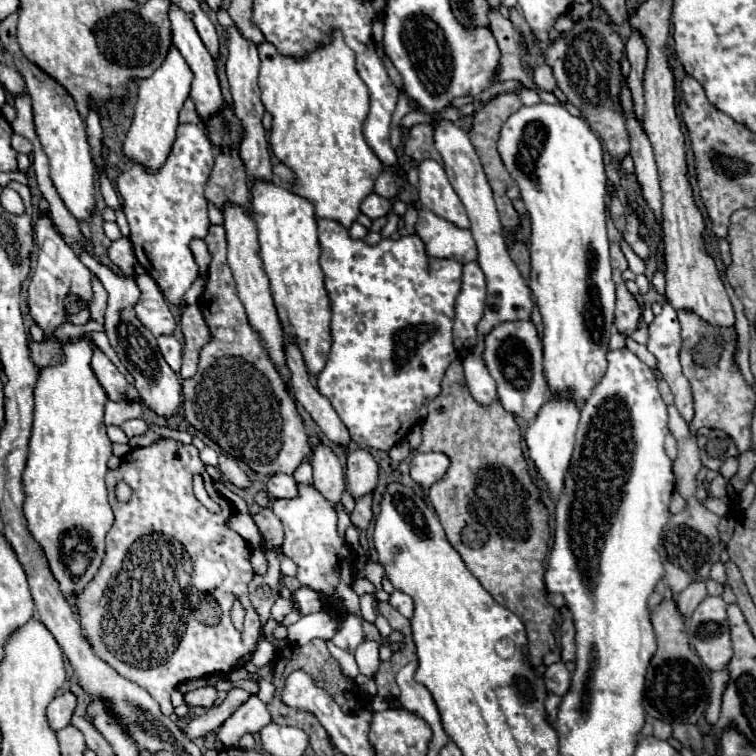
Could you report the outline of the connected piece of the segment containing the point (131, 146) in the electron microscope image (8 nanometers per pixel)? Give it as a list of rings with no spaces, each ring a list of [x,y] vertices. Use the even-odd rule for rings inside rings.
[[[171,48],[161,68],[153,72],[153,76],[139,80],[139,96],[135,104],[135,116],[131,128],[127,132],[127,140],[123,144],[123,154],[141,164],[147,172],[157,172],[161,164],[165,164],[165,156],[169,156],[169,148],[173,146],[177,124],[179,124],[179,110],[183,108],[185,98],[189,96],[189,88],[193,82],[193,72],[189,70],[187,62],[179,54],[177,48]]]

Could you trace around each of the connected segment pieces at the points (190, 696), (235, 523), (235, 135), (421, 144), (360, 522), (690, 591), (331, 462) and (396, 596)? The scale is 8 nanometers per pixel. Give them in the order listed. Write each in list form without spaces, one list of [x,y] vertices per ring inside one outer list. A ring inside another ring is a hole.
[[[203,686],[203,688],[197,688],[193,692],[187,692],[183,694],[185,698],[185,704],[189,708],[211,708],[217,700],[217,690],[213,686]]]
[[[233,512],[227,520],[229,528],[233,528],[237,534],[241,534],[247,542],[251,542],[255,548],[259,548],[259,542],[261,542],[261,534],[255,526],[255,522],[251,520],[249,514],[239,514],[239,512]]]
[[[227,106],[223,112],[215,114],[209,120],[207,126],[209,138],[217,148],[239,148],[241,142],[241,124],[235,118],[231,106]]]
[[[415,124],[413,128],[409,128],[405,140],[405,154],[411,156],[415,162],[423,162],[427,158],[441,162],[441,156],[433,144],[433,130],[429,124]]]
[[[367,494],[361,500],[357,500],[355,510],[351,512],[351,524],[357,530],[365,530],[369,526],[371,518],[373,518],[373,512],[371,512],[371,494]]]
[[[693,582],[689,588],[685,588],[681,594],[675,596],[675,604],[677,610],[681,612],[683,618],[689,618],[693,614],[693,610],[699,606],[699,602],[707,596],[705,590],[705,582]]]
[[[321,444],[313,454],[313,488],[323,494],[325,500],[329,500],[333,506],[339,504],[341,492],[345,490],[345,474],[339,458],[333,454],[333,450],[325,444]]]
[[[395,590],[395,592],[389,596],[389,604],[391,604],[393,608],[397,608],[405,618],[411,618],[411,616],[413,616],[413,600],[411,600],[407,594],[403,594],[403,592]]]

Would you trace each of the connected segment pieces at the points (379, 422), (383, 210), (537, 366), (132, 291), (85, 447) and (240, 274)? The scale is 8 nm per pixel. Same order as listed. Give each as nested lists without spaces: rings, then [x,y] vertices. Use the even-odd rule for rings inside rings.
[[[319,220],[317,222],[317,230],[319,230],[319,246],[321,246],[321,268],[325,274],[325,290],[329,294],[331,300],[331,354],[329,360],[323,368],[323,372],[317,376],[317,390],[333,404],[333,410],[337,412],[337,416],[341,418],[341,422],[345,424],[345,428],[349,430],[349,436],[353,442],[367,446],[371,450],[385,450],[389,452],[399,440],[403,440],[407,436],[407,432],[411,430],[411,426],[421,424],[427,416],[427,404],[439,394],[441,386],[441,376],[445,374],[447,366],[457,358],[455,348],[453,348],[453,338],[451,338],[451,328],[453,328],[453,316],[455,316],[455,298],[461,292],[461,272],[463,272],[463,264],[455,262],[455,260],[445,260],[445,258],[429,258],[423,242],[417,234],[409,234],[409,236],[401,236],[399,240],[393,238],[383,238],[379,244],[369,246],[363,240],[353,240],[349,238],[347,230],[333,222],[333,220]]]
[[[369,194],[369,196],[361,202],[361,212],[363,212],[365,216],[369,216],[371,220],[381,218],[381,216],[387,216],[389,210],[391,210],[391,202],[385,200],[385,198],[381,198],[381,196],[377,196],[377,194]]]
[[[503,322],[485,336],[483,360],[497,382],[497,394],[507,412],[523,420],[533,420],[547,400],[547,382],[543,376],[543,346],[533,322]]]
[[[81,252],[79,258],[93,274],[97,274],[97,278],[101,280],[101,284],[105,286],[105,290],[109,294],[109,304],[107,304],[105,324],[103,326],[105,326],[109,342],[111,342],[113,350],[117,352],[121,364],[135,378],[135,388],[137,388],[141,400],[157,416],[161,416],[165,420],[173,418],[179,412],[179,406],[181,406],[181,376],[175,374],[169,368],[169,364],[163,360],[163,356],[161,356],[161,352],[157,348],[155,336],[137,320],[137,316],[133,312],[133,304],[137,302],[137,298],[141,294],[139,288],[137,288],[135,278],[127,278],[123,274],[115,274],[109,266],[99,264],[87,252]]]
[[[89,338],[71,340],[63,346],[63,350],[65,362],[41,370],[35,386],[35,420],[29,440],[27,466],[23,472],[23,512],[27,528],[43,548],[63,596],[73,604],[73,612],[79,614],[75,598],[101,568],[101,560],[105,558],[105,536],[113,524],[113,512],[107,502],[105,486],[111,442],[103,424],[103,406],[107,396],[89,366],[93,354]],[[71,530],[87,538],[95,550],[87,572],[81,578],[73,578],[61,558],[61,542]]]
[[[225,204],[223,208],[223,226],[227,230],[227,260],[233,270],[235,282],[237,282],[237,294],[247,310],[247,318],[251,326],[261,334],[265,348],[269,350],[271,360],[283,374],[283,378],[289,378],[289,370],[285,366],[285,354],[283,354],[283,338],[281,338],[281,322],[269,292],[269,278],[265,276],[265,270],[261,268],[261,256],[257,252],[257,226],[253,224],[251,216],[243,210],[237,208],[237,204]]]

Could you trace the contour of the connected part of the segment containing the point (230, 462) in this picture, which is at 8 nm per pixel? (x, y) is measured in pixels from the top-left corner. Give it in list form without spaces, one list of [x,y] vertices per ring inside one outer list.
[[[221,452],[221,454],[219,454],[219,470],[221,470],[221,474],[223,474],[223,480],[235,484],[237,488],[247,488],[247,486],[251,486],[251,484],[249,484],[249,476],[239,468],[237,460],[235,460],[233,456],[229,456],[227,452]]]

